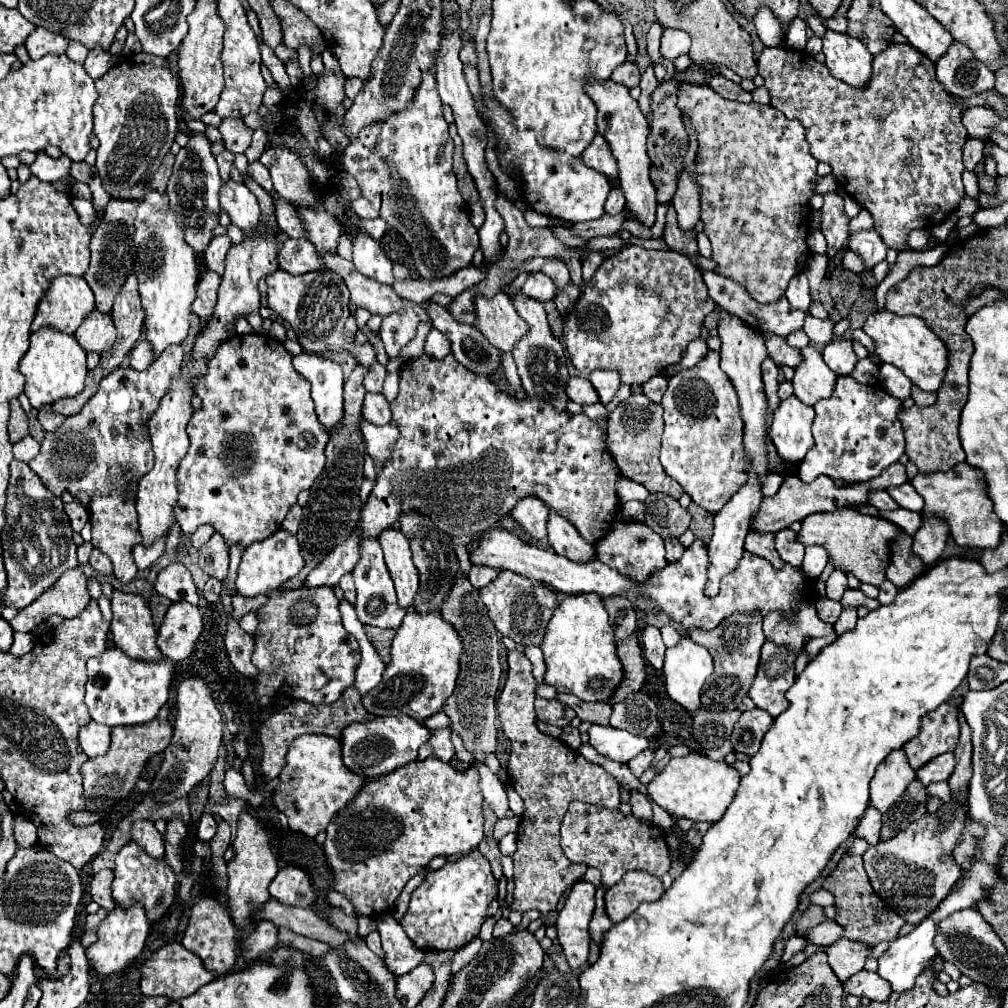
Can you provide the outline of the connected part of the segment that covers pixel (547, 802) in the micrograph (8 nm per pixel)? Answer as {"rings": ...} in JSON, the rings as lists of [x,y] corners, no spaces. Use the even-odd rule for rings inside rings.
{"rings":[[[509,652],[509,672],[505,688],[497,700],[497,714],[503,724],[505,736],[511,740],[509,756],[509,780],[511,786],[525,802],[525,812],[517,830],[515,864],[515,902],[513,910],[525,912],[537,908],[539,912],[551,912],[567,886],[583,878],[587,866],[569,862],[559,844],[559,826],[573,800],[591,802],[607,810],[619,810],[619,784],[603,766],[585,760],[577,750],[569,748],[563,740],[539,732],[535,716],[535,678],[531,674],[531,662],[525,654]]]}

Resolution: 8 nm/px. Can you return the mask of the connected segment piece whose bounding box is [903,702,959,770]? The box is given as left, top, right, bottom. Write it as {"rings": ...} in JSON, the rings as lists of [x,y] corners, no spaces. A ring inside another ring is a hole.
{"rings":[[[951,702],[941,704],[937,710],[927,712],[921,720],[919,734],[909,740],[903,750],[909,758],[913,770],[919,770],[929,760],[939,754],[953,752],[959,742],[959,722],[957,722],[957,706]]]}

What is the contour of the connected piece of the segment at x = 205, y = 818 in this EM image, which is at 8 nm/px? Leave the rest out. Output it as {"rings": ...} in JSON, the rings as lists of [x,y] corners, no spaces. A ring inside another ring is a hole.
{"rings":[[[203,814],[201,820],[199,820],[199,826],[197,826],[197,836],[199,840],[203,842],[209,842],[213,836],[215,836],[215,830],[217,830],[217,822],[211,814]]]}

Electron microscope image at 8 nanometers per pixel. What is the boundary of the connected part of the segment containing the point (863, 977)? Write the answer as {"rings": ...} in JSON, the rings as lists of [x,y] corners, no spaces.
{"rings":[[[861,970],[853,974],[845,984],[843,984],[847,994],[855,994],[859,998],[869,998],[877,1002],[885,1002],[891,996],[891,984],[883,980],[877,972],[867,972]]]}

